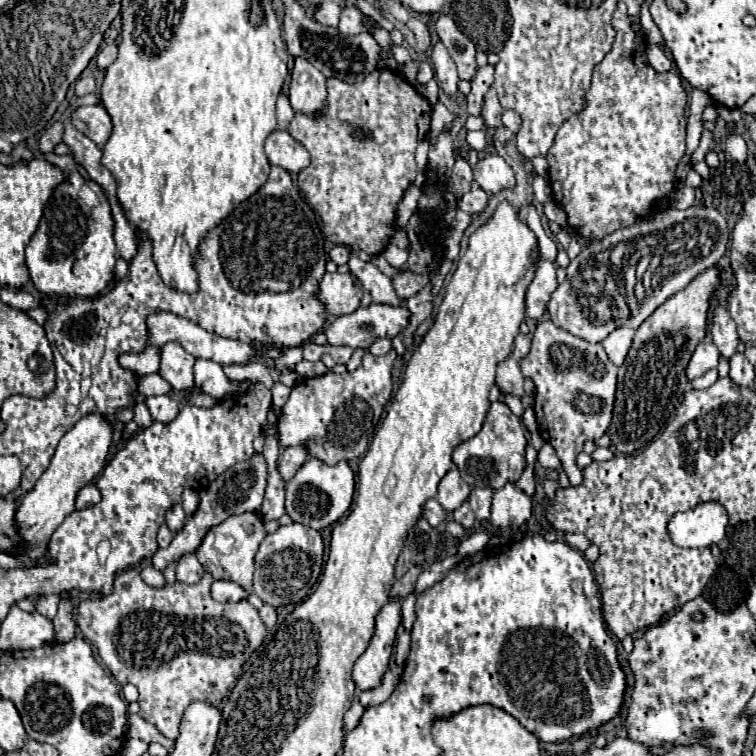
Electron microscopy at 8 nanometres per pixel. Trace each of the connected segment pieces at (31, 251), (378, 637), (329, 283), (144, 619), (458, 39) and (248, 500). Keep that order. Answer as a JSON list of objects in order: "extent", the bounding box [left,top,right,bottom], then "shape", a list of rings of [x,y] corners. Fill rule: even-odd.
[{"extent":[26,154,116,298],"shape":[[[44,154],[44,158],[66,172],[66,182],[60,184],[40,220],[36,234],[26,246],[26,266],[30,270],[30,278],[38,292],[48,296],[64,296],[64,298],[92,298],[108,288],[112,280],[112,268],[116,262],[116,246],[112,240],[114,220],[110,214],[110,206],[106,202],[104,192],[96,182],[86,182],[78,172],[68,172],[74,168],[74,162],[68,156]],[[82,184],[90,184],[90,188],[98,194],[100,206],[88,208],[84,200],[78,196]]]},{"extent":[352,598,400,690],"shape":[[[390,598],[378,612],[374,636],[366,652],[356,660],[352,670],[352,680],[360,690],[370,690],[380,684],[382,674],[388,670],[398,626],[400,626],[400,598]]]},{"extent":[318,274,362,314],"shape":[[[328,274],[322,278],[318,296],[326,304],[328,314],[350,314],[360,306],[362,298],[362,288],[356,286],[352,274]]]},{"extent":[78,568,266,738],"shape":[[[136,568],[122,570],[114,580],[114,590],[108,596],[84,600],[78,606],[78,626],[84,638],[98,648],[102,662],[120,684],[134,684],[140,692],[140,716],[152,722],[166,738],[178,738],[178,724],[184,708],[192,700],[220,704],[242,674],[242,664],[262,644],[266,628],[254,606],[220,604],[210,596],[212,574],[204,574],[200,582],[188,586],[182,582],[166,584],[164,588],[148,586]]]},{"extent":[434,14,476,80],"shape":[[[448,14],[438,16],[434,28],[440,36],[440,42],[448,48],[448,54],[456,62],[458,76],[462,80],[470,80],[474,76],[474,70],[476,70],[476,62],[474,62],[476,46],[472,44],[472,40],[468,40],[468,36],[458,30],[456,22]]]},{"extent":[152,454,266,570],"shape":[[[254,454],[250,460],[238,462],[236,466],[228,468],[206,490],[200,492],[198,510],[186,520],[184,528],[174,536],[174,540],[168,548],[158,548],[156,550],[156,554],[152,556],[152,564],[158,570],[164,570],[172,560],[178,560],[180,556],[184,556],[188,552],[194,552],[200,546],[208,528],[224,522],[230,516],[238,516],[238,514],[244,514],[244,512],[258,512],[260,506],[262,506],[264,488],[266,488],[266,460],[264,460],[262,454]]]}]

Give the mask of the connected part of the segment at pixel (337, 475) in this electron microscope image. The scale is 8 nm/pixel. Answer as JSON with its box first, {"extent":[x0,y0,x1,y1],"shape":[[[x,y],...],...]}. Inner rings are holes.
{"extent":[286,458,354,530],"shape":[[[308,458],[304,466],[286,482],[286,514],[304,526],[322,530],[334,524],[352,504],[354,496],[354,472],[346,460],[336,466],[328,466],[318,458]]]}

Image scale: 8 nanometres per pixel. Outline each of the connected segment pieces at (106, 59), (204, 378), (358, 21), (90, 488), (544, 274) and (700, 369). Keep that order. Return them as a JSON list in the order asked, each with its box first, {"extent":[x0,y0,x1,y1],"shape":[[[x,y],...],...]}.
[{"extent":[96,42,118,68],"shape":[[[114,42],[110,44],[102,44],[100,50],[98,50],[98,56],[96,56],[96,62],[98,62],[98,68],[108,68],[118,56],[118,46]]]},{"extent":[194,360,240,400],"shape":[[[196,360],[194,378],[196,378],[196,388],[200,388],[204,394],[216,400],[230,398],[240,392],[240,382],[228,380],[222,366],[212,360]]]},{"extent":[338,4,374,34],"shape":[[[350,4],[350,6],[344,6],[342,14],[340,14],[340,26],[338,30],[342,34],[362,34],[362,32],[374,32],[372,26],[368,26],[364,20],[364,14],[358,10],[358,6]]]},{"extent":[76,484,102,510],"shape":[[[88,484],[88,486],[84,486],[84,488],[78,492],[78,496],[76,496],[76,510],[92,508],[92,506],[96,506],[100,500],[102,500],[100,490],[98,490],[94,484]]]},{"extent":[526,260,556,320],"shape":[[[540,260],[534,270],[534,280],[526,290],[526,316],[540,320],[546,312],[550,294],[556,290],[556,270],[552,262]]]},{"extent":[686,342,720,380],"shape":[[[700,342],[690,358],[690,364],[686,368],[686,374],[688,374],[688,380],[694,380],[698,376],[702,376],[704,372],[708,372],[710,368],[716,368],[718,366],[718,358],[720,358],[720,352],[714,344],[710,342]]]}]

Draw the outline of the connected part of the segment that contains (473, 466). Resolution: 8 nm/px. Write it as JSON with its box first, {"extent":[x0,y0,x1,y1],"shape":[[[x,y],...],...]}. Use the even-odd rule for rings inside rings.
{"extent":[452,402,526,490],"shape":[[[492,402],[486,420],[482,424],[482,430],[474,438],[462,442],[454,450],[452,460],[458,466],[464,482],[468,482],[472,488],[492,486],[494,490],[498,490],[500,486],[504,486],[504,482],[516,482],[520,478],[526,466],[524,448],[526,448],[526,436],[520,418],[514,416],[504,402]]]}

